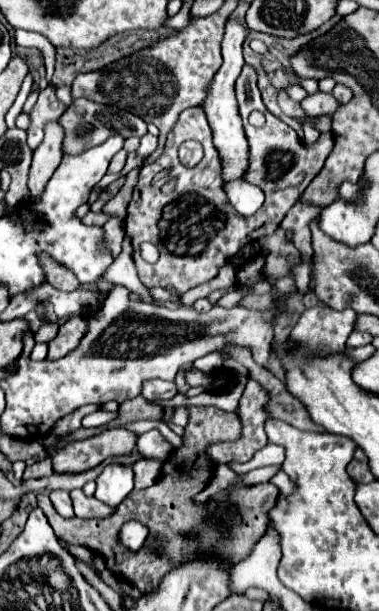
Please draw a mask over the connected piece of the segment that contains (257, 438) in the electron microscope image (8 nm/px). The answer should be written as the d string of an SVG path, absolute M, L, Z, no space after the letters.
M248 381L238 407L238 417L242 421L242 437L234 443L216 443L208 449L208 455L212 457L214 465L220 463L246 463L254 457L256 451L260 451L268 439L264 433L264 421L268 419L268 413L264 411L264 405L268 401L266 391L256 381Z

